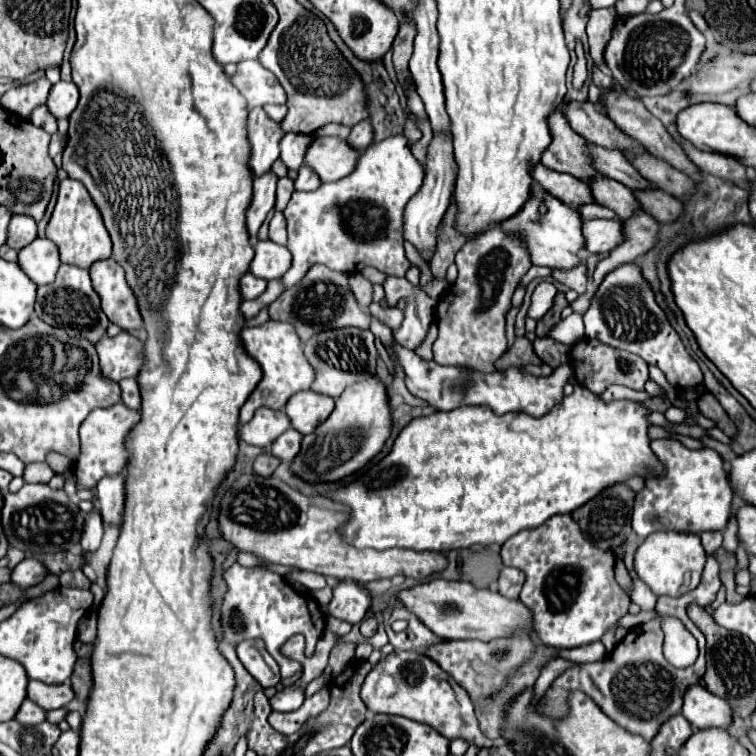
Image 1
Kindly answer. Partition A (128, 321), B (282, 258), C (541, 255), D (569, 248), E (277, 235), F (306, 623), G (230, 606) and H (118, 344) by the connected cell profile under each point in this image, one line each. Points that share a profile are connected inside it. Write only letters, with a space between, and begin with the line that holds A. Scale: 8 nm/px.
A
B
C D
E
F G
H

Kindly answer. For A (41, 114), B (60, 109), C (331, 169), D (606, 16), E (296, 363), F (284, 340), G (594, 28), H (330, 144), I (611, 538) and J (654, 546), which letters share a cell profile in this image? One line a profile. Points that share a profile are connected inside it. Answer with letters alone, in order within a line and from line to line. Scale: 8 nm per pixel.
A
B
C H
D G
E F
I
J

